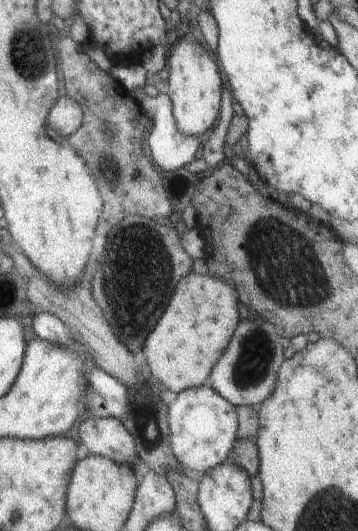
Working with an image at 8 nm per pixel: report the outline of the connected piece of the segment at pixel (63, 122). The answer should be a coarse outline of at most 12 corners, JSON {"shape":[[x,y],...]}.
{"shape":[[67,95],[47,115],[47,128],[66,142],[83,123],[83,107]]}

